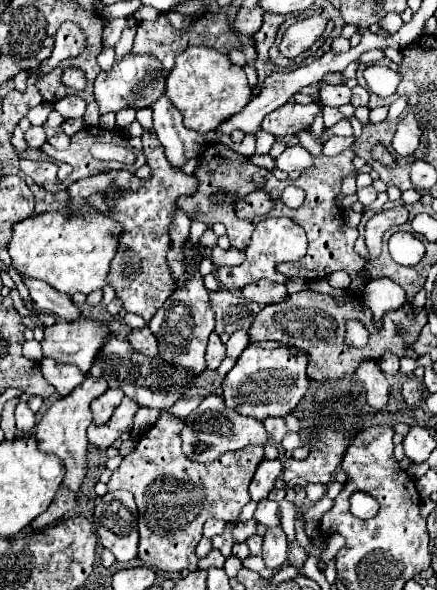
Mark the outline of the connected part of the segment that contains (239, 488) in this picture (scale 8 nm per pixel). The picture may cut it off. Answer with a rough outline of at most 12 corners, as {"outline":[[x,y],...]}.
{"outline":[[161,413],[113,471],[139,507],[139,559],[195,571],[211,517],[237,521],[265,457],[181,453]]}

